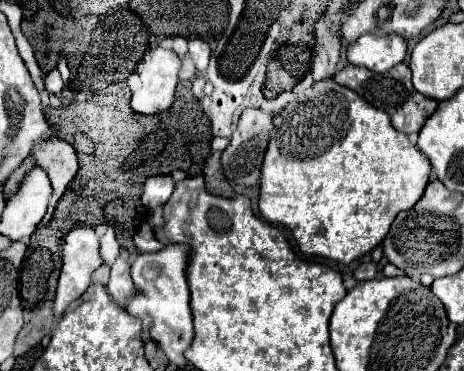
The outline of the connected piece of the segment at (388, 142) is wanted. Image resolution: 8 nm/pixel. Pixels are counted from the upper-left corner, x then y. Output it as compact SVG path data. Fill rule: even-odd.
M321 79L317 83L313 83L309 89L301 91L295 95L295 99L291 103L287 103L287 111L285 107L275 115L275 127L269 133L269 145L263 157L263 167L261 167L261 181L259 181L259 213L265 221L275 223L275 225L283 225L287 227L297 245L299 251L305 257L325 257L331 261L339 261L339 263L351 263L353 259L363 257L365 253L373 251L389 233L389 227L395 219L395 215L399 211L407 211L411 209L423 195L427 183L429 183L429 173L431 173L431 165L427 161L427 157L409 141L407 135L399 133L393 125L391 125L391 117L379 109L375 109L371 103L367 103L361 95L357 95L353 89L343 87L339 83L335 83L333 79Z

